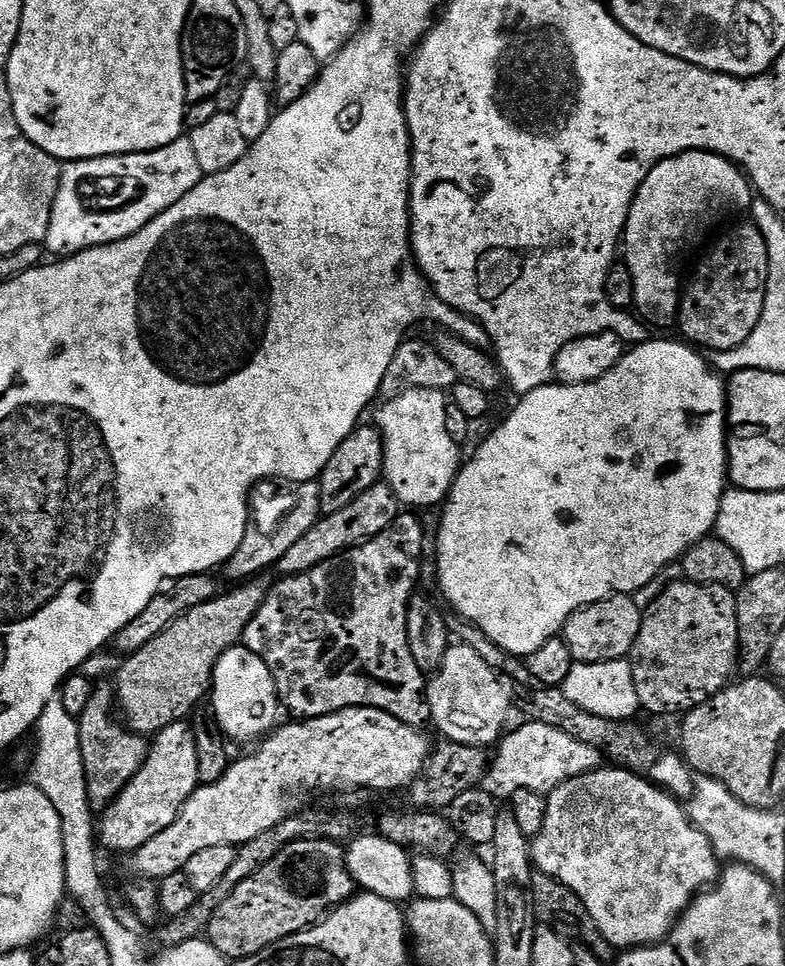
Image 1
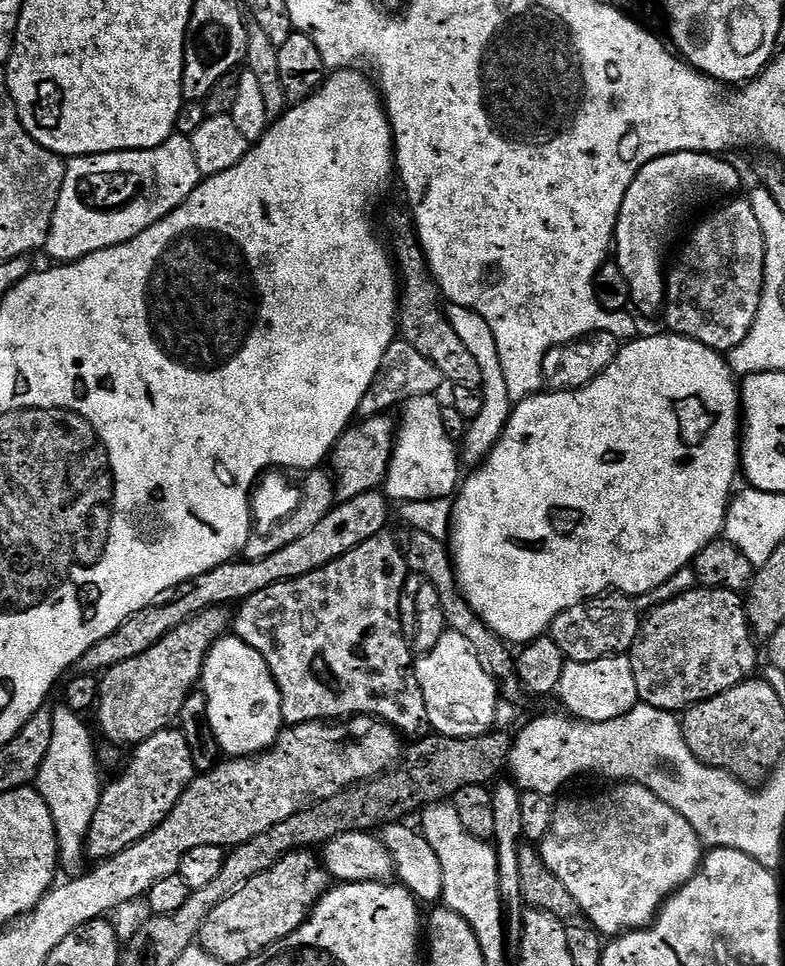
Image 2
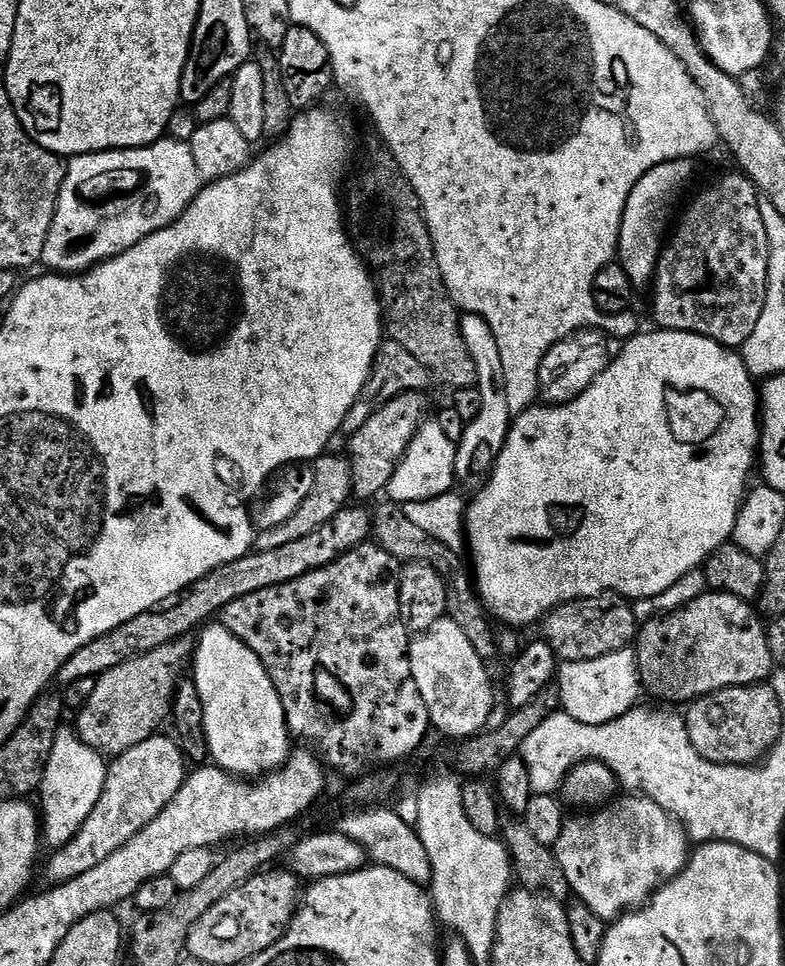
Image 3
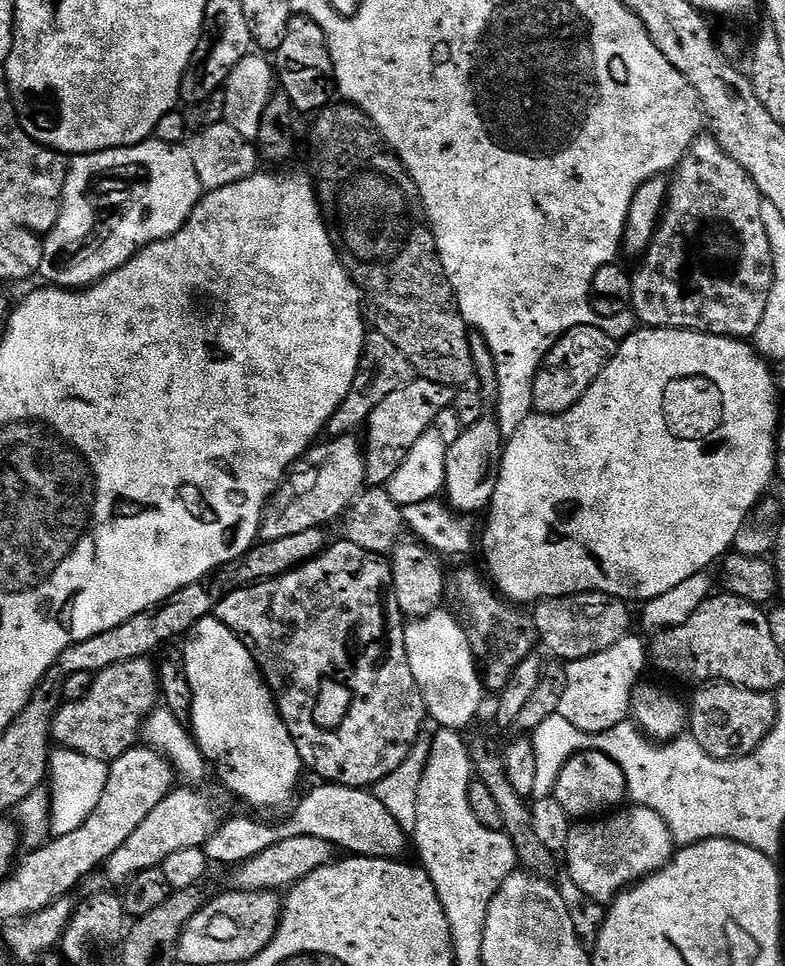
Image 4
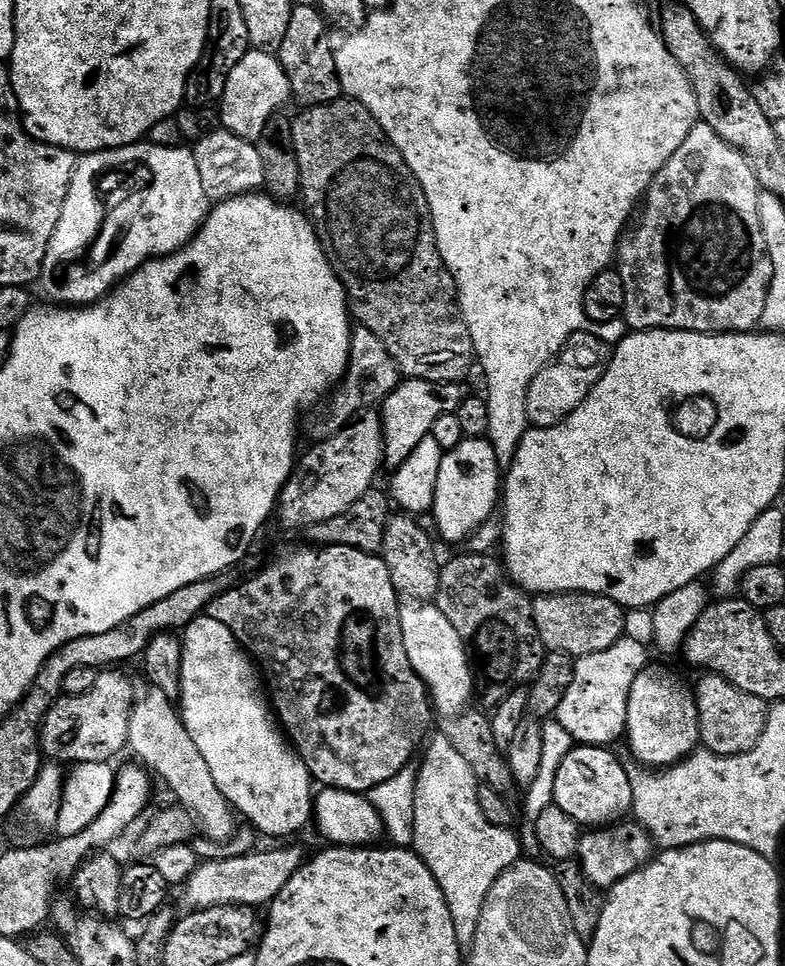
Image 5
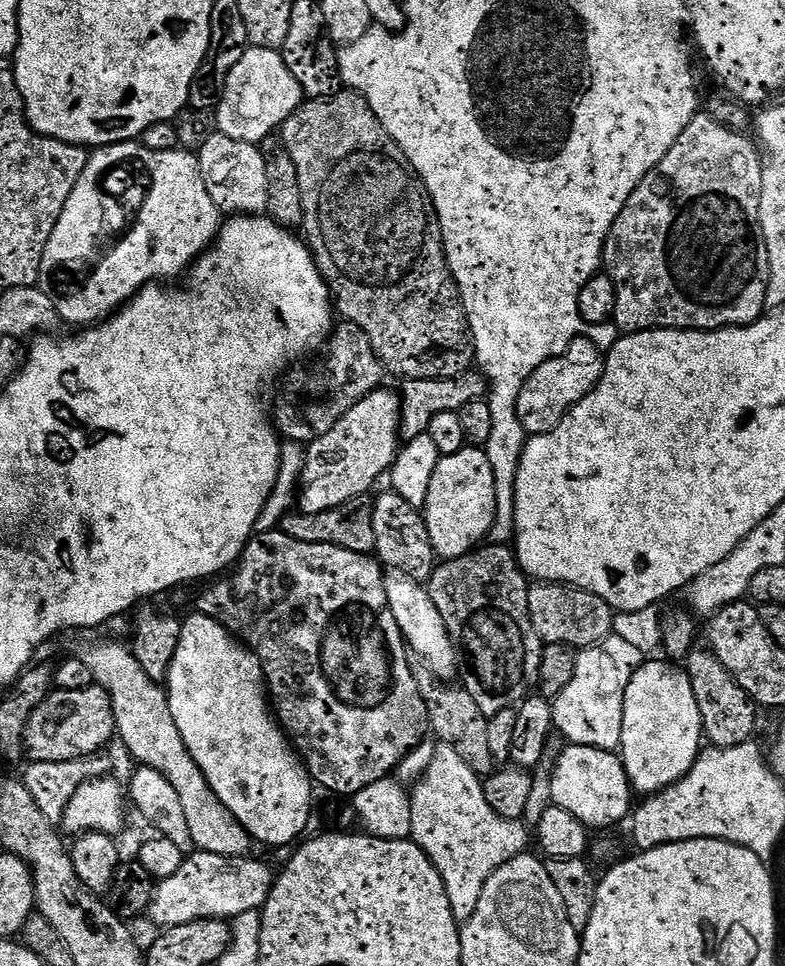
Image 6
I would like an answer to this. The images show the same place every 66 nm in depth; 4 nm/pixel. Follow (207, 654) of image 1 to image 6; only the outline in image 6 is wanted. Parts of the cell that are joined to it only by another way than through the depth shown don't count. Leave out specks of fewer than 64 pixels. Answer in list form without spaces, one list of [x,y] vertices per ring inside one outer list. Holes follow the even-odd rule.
[[[93,686],[86,690],[52,690],[30,714],[24,731],[24,750],[29,761],[66,762],[83,760],[85,756],[103,753],[104,747],[116,736],[116,719],[112,697],[106,689]]]

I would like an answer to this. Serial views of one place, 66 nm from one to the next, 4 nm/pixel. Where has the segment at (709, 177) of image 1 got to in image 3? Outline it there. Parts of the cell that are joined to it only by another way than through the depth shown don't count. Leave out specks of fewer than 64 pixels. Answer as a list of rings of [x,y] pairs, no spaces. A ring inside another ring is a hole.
[[[691,159],[671,160],[654,166],[630,190],[630,198],[626,202],[626,210],[622,214],[622,226],[618,234],[618,262],[622,270],[630,278],[633,289],[647,289],[656,275],[656,263],[660,257],[660,249],[666,243],[668,228],[668,215],[680,196],[680,191],[688,184],[692,176]],[[668,228],[668,229],[667,229]],[[665,231],[665,232],[664,232]]]

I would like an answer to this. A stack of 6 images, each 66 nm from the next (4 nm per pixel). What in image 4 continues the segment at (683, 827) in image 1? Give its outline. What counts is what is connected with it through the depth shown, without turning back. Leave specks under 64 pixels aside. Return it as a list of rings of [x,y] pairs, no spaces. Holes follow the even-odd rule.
[[[624,806],[611,814],[601,815],[599,818],[589,819],[575,825],[568,839],[568,845],[564,847],[562,860],[568,863],[566,875],[574,878],[578,884],[578,890],[586,894],[598,904],[611,905],[612,901],[624,891],[625,888],[639,884],[647,876],[653,876],[660,868],[665,868],[674,856],[674,841],[668,827],[658,814],[654,814],[649,808],[637,808]]]

